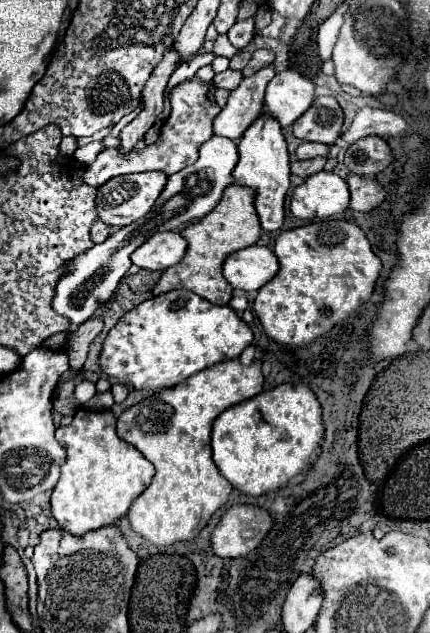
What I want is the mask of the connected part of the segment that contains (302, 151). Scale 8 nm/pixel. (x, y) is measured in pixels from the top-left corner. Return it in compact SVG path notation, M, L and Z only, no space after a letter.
M303 142L297 148L297 158L299 160L307 160L307 158L317 158L317 156L327 156L329 154L329 146L327 144L313 144L313 142Z

